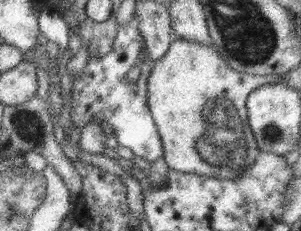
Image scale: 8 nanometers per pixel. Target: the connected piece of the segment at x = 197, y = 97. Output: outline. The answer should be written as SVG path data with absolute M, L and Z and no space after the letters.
M178 37L172 41L161 60L153 64L147 79L149 110L158 128L164 150L163 158L169 169L216 179L239 178L260 153L248 121L248 96L255 89L274 80L272 76L251 76L232 69L213 46Z

